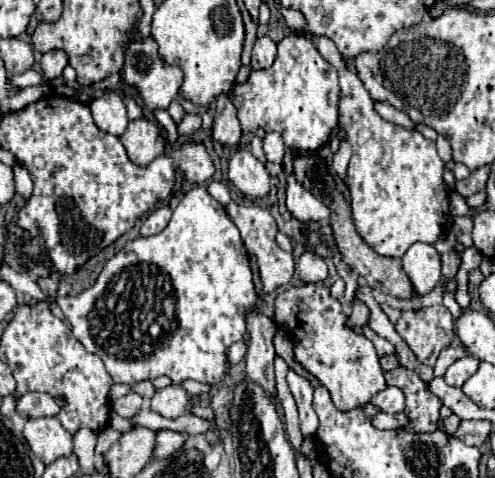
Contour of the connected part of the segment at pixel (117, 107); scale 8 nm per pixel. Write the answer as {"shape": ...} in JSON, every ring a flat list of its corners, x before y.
{"shape":[[116,92,102,94,100,98,90,102,92,108,92,118,94,124,112,136,122,136,126,126,128,126,128,116,126,116,126,106,122,98]]}

